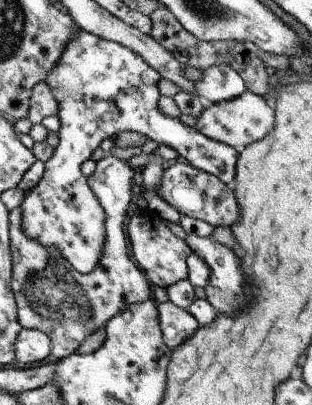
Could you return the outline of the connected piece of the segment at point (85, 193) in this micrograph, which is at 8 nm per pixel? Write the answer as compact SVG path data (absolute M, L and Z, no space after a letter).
M77 30L77 34L67 42L61 50L57 64L47 72L45 84L49 86L49 94L53 94L57 102L57 118L59 118L58 144L52 155L44 162L43 174L37 184L23 198L21 209L21 230L29 240L35 240L39 246L53 246L69 264L81 274L87 274L95 268L101 248L105 242L105 214L97 198L93 194L88 180L81 174L80 166L91 156L91 152L105 138L111 139L117 132L130 130L139 132L147 139L154 140L157 145L165 144L177 152L178 159L190 164L193 168L215 176L230 185L235 176L238 152L231 146L211 140L197 132L195 128L181 124L177 118L163 116L157 108L159 98L158 82L161 76L149 68L140 55L115 41L103 40L85 30Z

